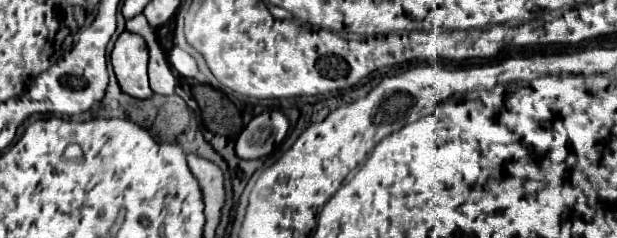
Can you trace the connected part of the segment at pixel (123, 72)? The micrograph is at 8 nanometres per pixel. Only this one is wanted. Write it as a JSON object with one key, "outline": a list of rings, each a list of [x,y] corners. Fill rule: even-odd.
{"outline":[[[124,31],[112,49],[110,55],[114,75],[124,93],[136,99],[152,97],[152,89],[148,85],[148,49],[140,35],[132,35]]]}

